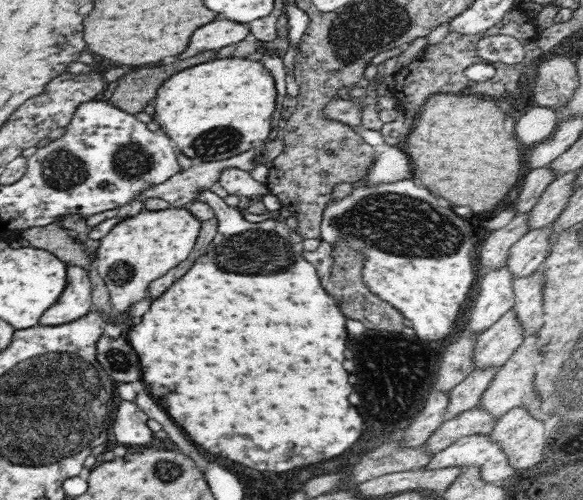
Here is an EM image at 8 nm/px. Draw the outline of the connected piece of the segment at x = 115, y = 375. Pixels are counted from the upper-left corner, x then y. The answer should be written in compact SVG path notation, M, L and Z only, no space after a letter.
M100 336L96 344L96 359L114 382L134 382L142 378L138 356L125 337Z

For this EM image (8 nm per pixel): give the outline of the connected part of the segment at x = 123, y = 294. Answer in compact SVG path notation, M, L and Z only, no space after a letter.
M185 206L144 209L136 216L121 219L106 236L99 239L96 267L107 284L116 312L128 312L136 302L146 298L146 290L152 280L164 276L170 268L188 258L198 240L201 223Z

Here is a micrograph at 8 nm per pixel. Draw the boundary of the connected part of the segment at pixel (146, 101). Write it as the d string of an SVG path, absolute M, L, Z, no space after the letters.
M174 60L172 64L156 68L130 68L117 80L118 85L108 101L134 115L145 112L149 105L155 104L156 90L162 86L164 80L168 80L182 68L186 68L184 60Z

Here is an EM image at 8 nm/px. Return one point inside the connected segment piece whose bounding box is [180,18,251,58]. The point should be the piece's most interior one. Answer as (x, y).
(220, 33)

